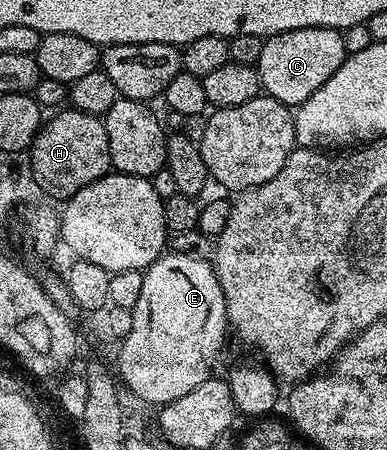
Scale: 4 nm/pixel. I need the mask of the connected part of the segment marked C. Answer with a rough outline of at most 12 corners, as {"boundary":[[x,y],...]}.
{"boundary":[[335,27],[265,39],[261,90],[296,109],[343,65]]}

